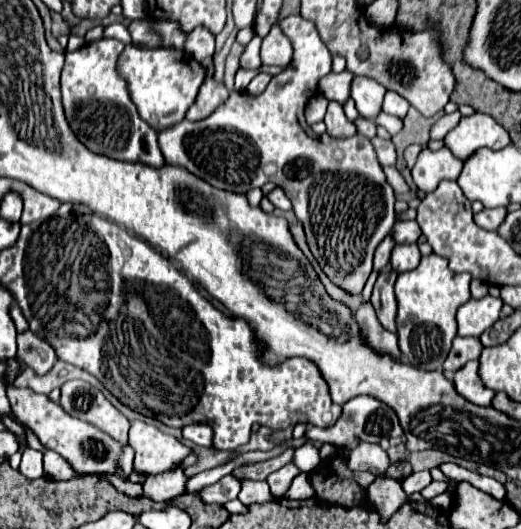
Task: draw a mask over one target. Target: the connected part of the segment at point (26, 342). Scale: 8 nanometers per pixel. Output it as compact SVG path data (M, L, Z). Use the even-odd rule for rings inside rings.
M24 331L18 335L18 359L34 369L38 375L44 375L56 363L56 353L44 339L34 335L32 331Z

